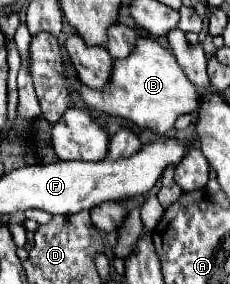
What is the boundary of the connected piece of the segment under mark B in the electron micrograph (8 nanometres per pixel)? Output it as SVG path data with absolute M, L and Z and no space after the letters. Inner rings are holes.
M138 38L130 56L114 60L110 80L104 88L88 88L80 80L74 80L74 88L86 108L120 116L140 128L156 132L158 136L164 136L180 114L196 112L200 98L200 90L184 76L170 50L154 38Z

